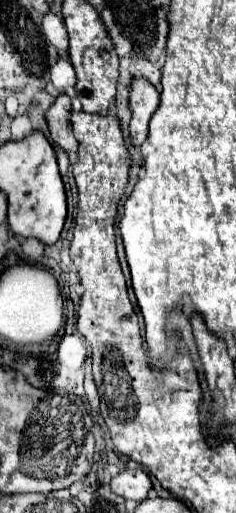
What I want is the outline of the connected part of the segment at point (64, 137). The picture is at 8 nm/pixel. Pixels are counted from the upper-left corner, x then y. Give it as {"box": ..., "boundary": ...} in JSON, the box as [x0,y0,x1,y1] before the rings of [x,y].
{"box":[45,94,79,154],"boundary":[[[61,94],[51,108],[45,114],[47,118],[47,126],[49,126],[49,134],[53,138],[53,142],[63,148],[67,154],[75,154],[79,142],[73,136],[71,130],[71,102],[65,94]]]}

